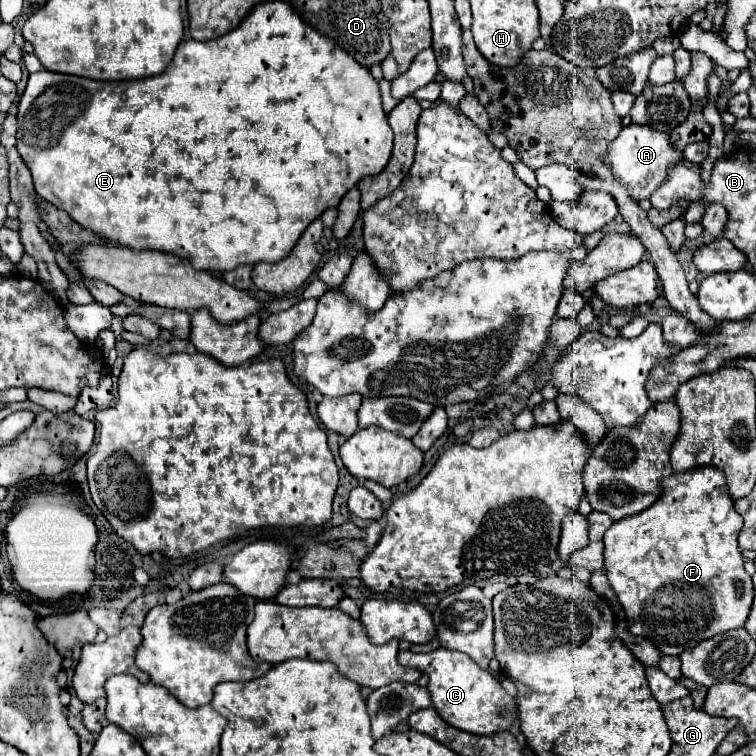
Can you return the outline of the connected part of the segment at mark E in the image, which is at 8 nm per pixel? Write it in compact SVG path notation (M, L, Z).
M264 1L256 5L240 27L210 41L182 41L164 73L140 81L94 81L76 75L38 71L28 77L26 91L18 103L18 153L32 171L34 187L48 203L64 209L78 225L90 229L122 247L136 251L162 251L188 259L194 269L232 271L238 265L258 261L276 263L284 259L304 229L326 209L338 207L340 199L362 179L378 175L392 155L392 129L382 109L380 85L366 67L354 63L340 45L302 21L286 1Z

